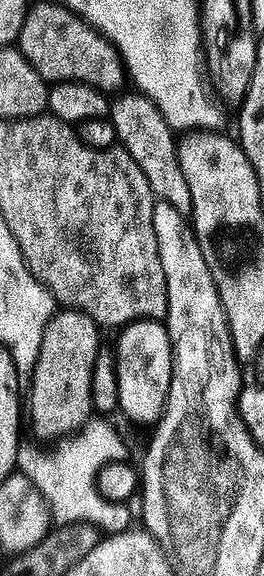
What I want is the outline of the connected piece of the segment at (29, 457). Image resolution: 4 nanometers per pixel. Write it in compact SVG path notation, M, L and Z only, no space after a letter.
M94 417L81 428L75 435L68 439L62 439L52 448L50 455L44 455L35 448L26 446L17 458L17 466L20 474L26 475L39 489L39 493L49 502L49 509L54 524L64 525L67 523L89 523L102 533L120 533L128 531L134 526L133 515L128 506L119 503L109 503L99 493L97 478L99 473L108 463L123 463L130 458L129 447L121 440L121 435L112 427L112 422L101 417Z

